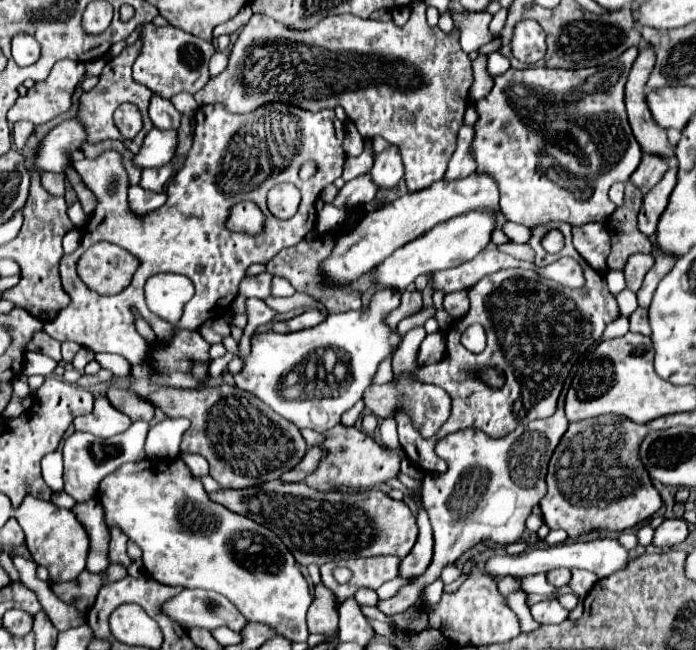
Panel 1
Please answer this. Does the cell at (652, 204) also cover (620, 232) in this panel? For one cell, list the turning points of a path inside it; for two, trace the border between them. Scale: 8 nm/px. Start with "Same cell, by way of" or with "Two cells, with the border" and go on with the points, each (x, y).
Two cells, with the border (644, 195), (642, 199), (642, 206), (639, 215), (637, 216), (637, 228), (643, 234), (645, 234), (645, 236), (648, 236), (652, 239)

